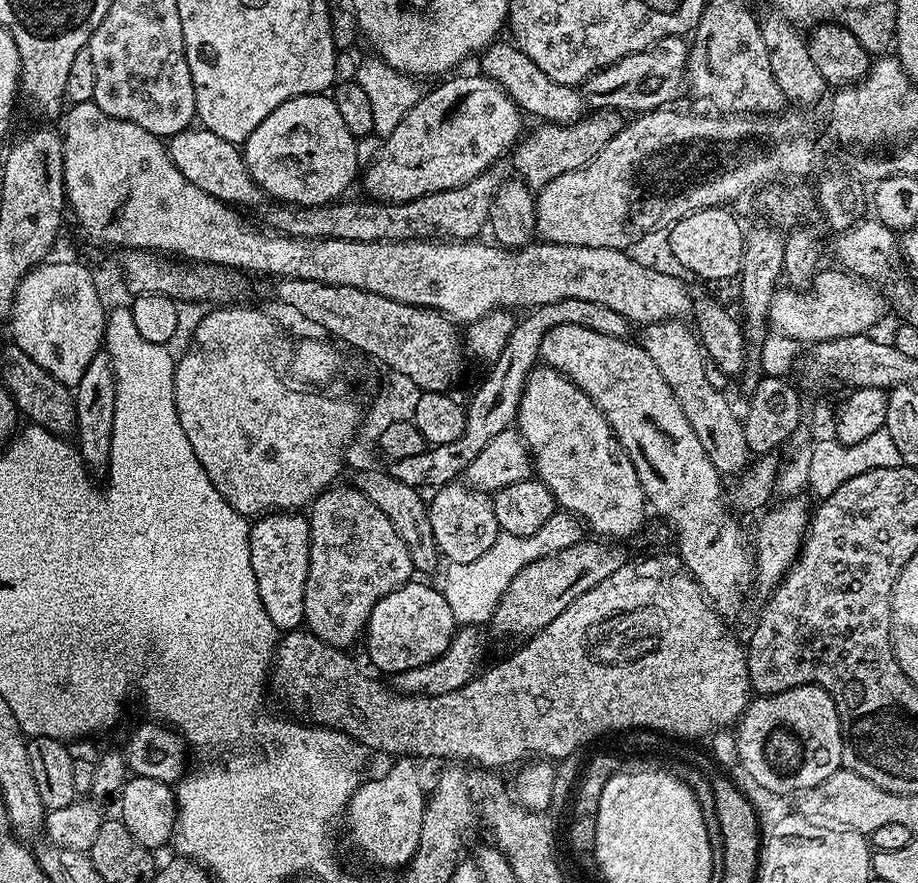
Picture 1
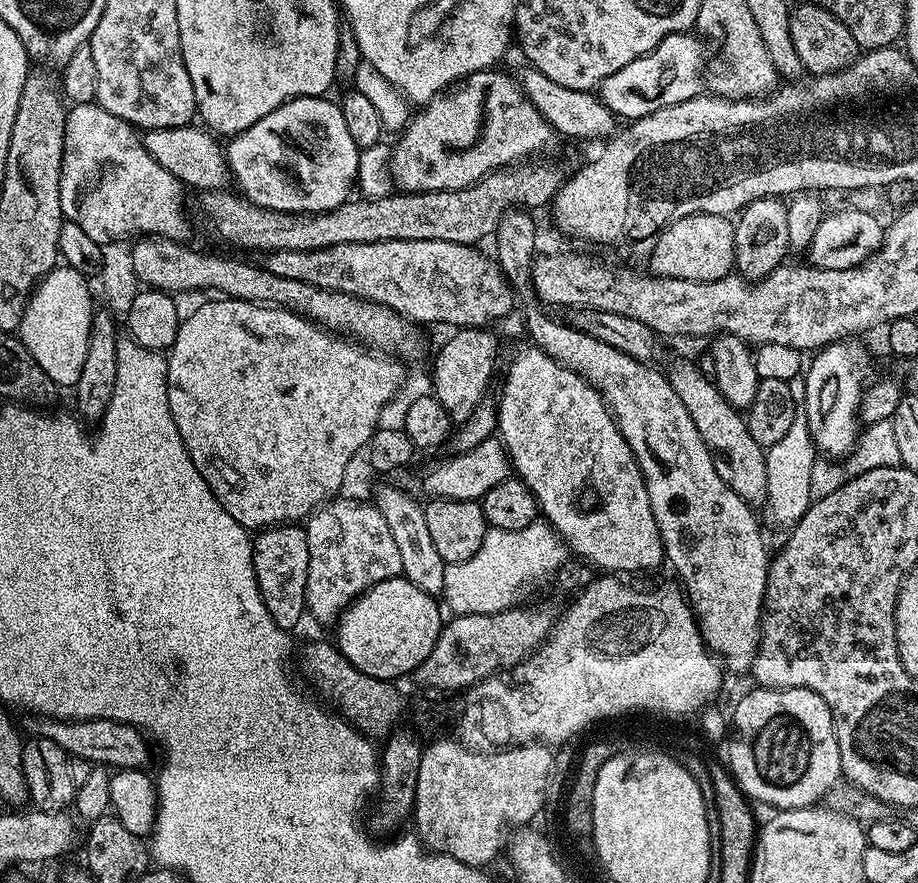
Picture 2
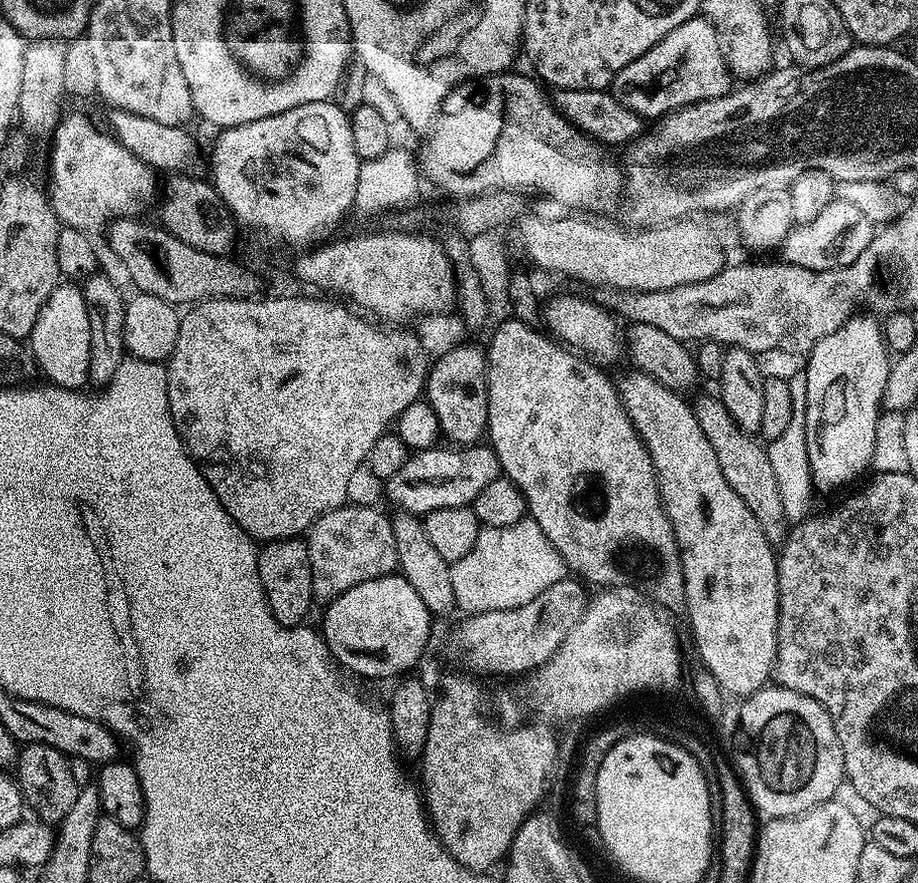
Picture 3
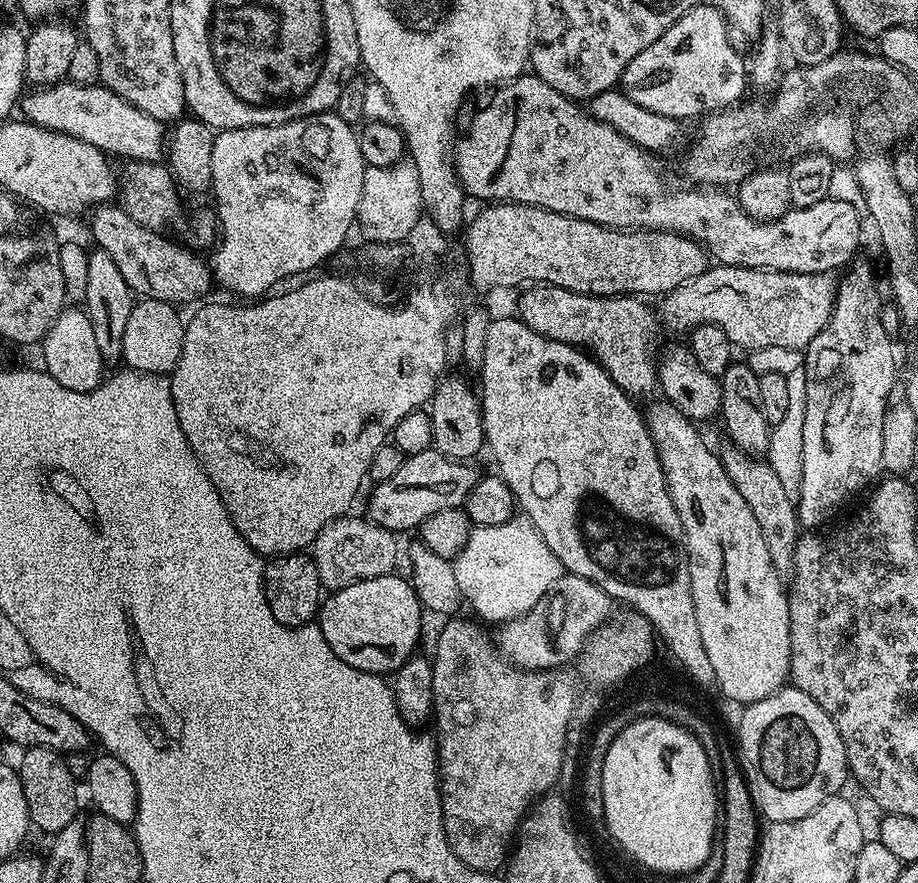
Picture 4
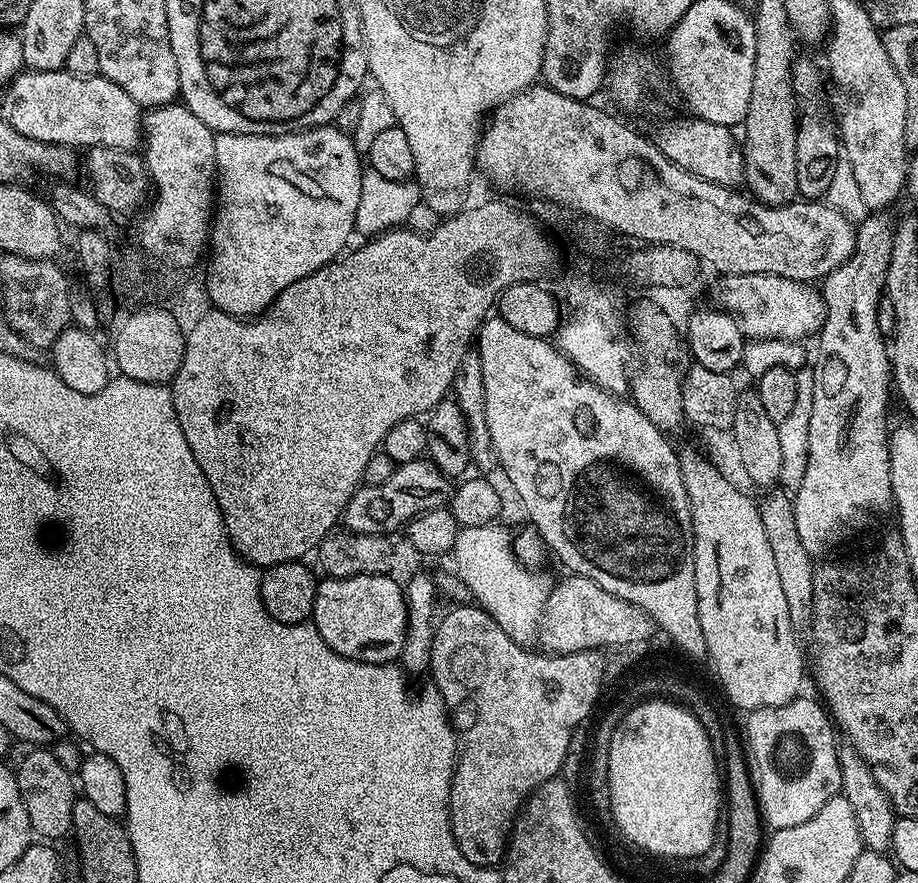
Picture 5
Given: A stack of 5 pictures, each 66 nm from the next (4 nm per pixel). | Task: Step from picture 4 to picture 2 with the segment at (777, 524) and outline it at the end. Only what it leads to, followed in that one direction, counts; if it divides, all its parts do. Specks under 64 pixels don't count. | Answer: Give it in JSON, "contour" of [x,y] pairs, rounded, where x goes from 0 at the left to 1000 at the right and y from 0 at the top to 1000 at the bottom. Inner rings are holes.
{"contour":[[[761,411],[736,412],[732,421],[727,422],[728,430],[734,437],[734,446],[743,451],[743,460],[747,460],[747,469],[756,473],[756,482],[760,482],[760,492],[765,492],[765,501],[776,512],[778,532],[782,532],[782,541],[800,555],[810,567],[820,573],[831,572],[837,565],[834,550],[833,508],[821,501],[815,486],[815,477],[803,463],[786,451],[779,434],[765,424]]]}

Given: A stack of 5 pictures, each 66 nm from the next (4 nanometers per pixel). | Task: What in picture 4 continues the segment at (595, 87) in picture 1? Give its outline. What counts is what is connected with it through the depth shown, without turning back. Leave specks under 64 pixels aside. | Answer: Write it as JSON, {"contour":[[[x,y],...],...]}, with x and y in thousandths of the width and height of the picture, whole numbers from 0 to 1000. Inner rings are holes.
{"contour":[[[777,12],[775,17],[776,23],[771,18],[754,23],[754,14],[743,16],[743,20],[739,20],[739,25],[734,25],[734,29],[730,29],[730,34],[721,39],[721,43],[708,48],[708,52],[704,52],[704,57],[699,57],[699,61],[695,61],[695,66],[691,66],[686,75],[682,75],[682,79],[675,86],[674,99],[684,108],[686,116],[695,116],[695,120],[704,120],[704,125],[712,125],[712,129],[749,138],[754,127],[760,126],[766,118],[772,117],[770,126],[778,128],[805,119],[812,112],[812,65],[806,65],[805,57],[797,51],[798,42],[789,18],[782,12]]]}

